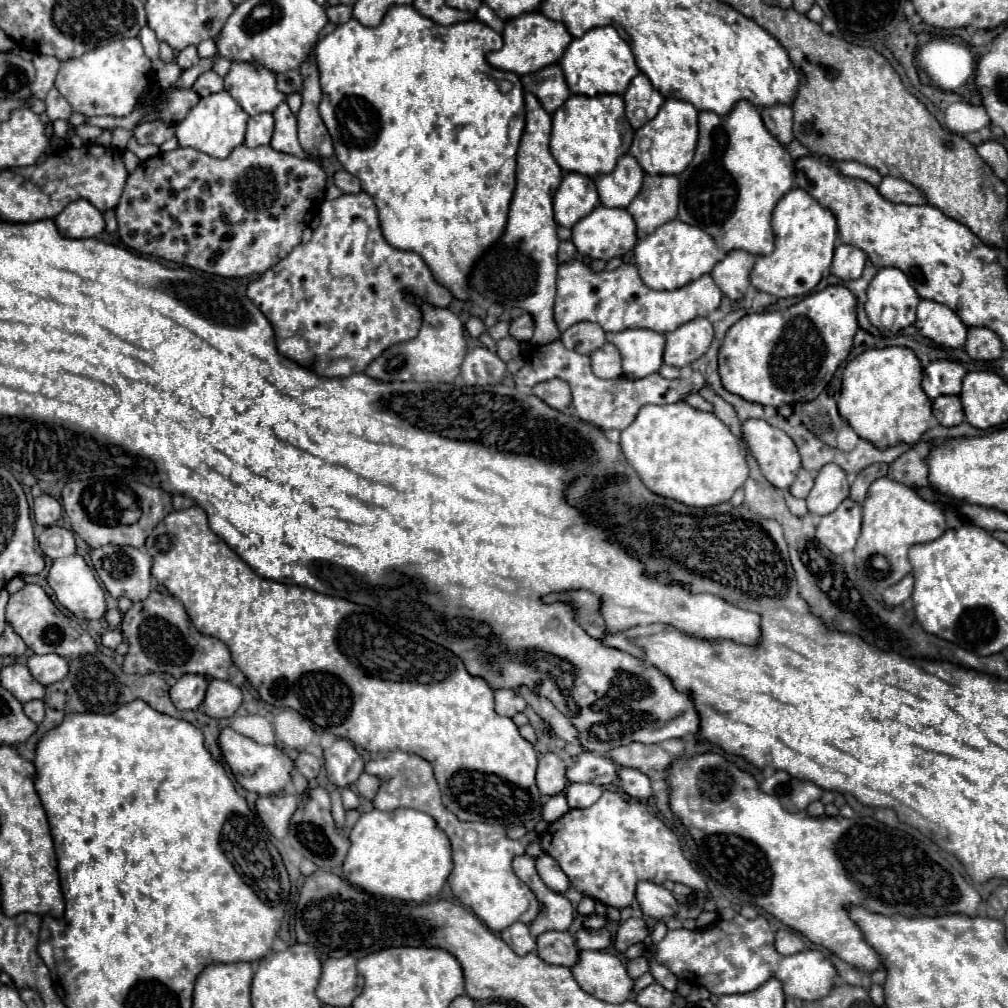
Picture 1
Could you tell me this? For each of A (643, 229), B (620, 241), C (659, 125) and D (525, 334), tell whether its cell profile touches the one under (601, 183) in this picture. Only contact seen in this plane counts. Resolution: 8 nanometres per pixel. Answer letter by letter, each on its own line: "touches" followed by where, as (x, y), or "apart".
A: touches (638, 192)
B: touches (611, 207)
C: touches (637, 162)
D: apart

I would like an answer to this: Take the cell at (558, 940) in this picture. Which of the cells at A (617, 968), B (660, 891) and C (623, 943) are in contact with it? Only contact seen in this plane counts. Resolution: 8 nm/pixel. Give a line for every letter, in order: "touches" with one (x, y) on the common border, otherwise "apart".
A: touches (576, 960)
B: apart
C: apart

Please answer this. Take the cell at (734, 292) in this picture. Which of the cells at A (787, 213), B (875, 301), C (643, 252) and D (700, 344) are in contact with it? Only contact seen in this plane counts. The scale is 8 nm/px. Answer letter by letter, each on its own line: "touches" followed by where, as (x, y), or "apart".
A: touches (750, 272)
B: apart
C: touches (718, 262)
D: apart

